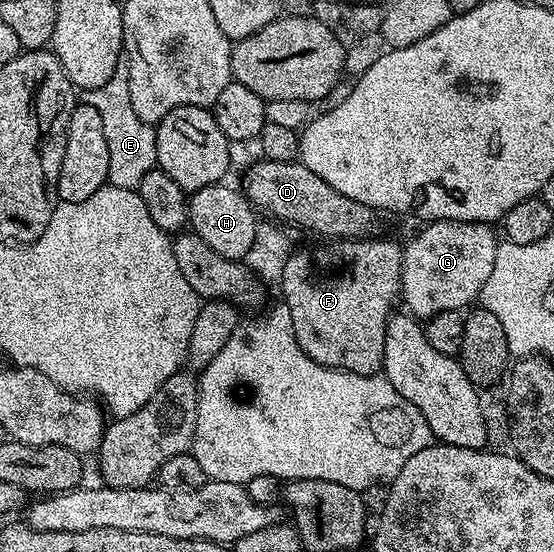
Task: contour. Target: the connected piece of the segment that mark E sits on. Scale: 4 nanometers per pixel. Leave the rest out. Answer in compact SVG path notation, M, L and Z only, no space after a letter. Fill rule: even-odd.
M122 55L118 59L117 68L106 84L96 90L83 91L80 97L83 102L94 105L94 109L101 114L102 133L105 134L109 150L107 184L114 188L137 190L146 173L157 166L157 141L155 128L142 122L131 104L127 56Z

